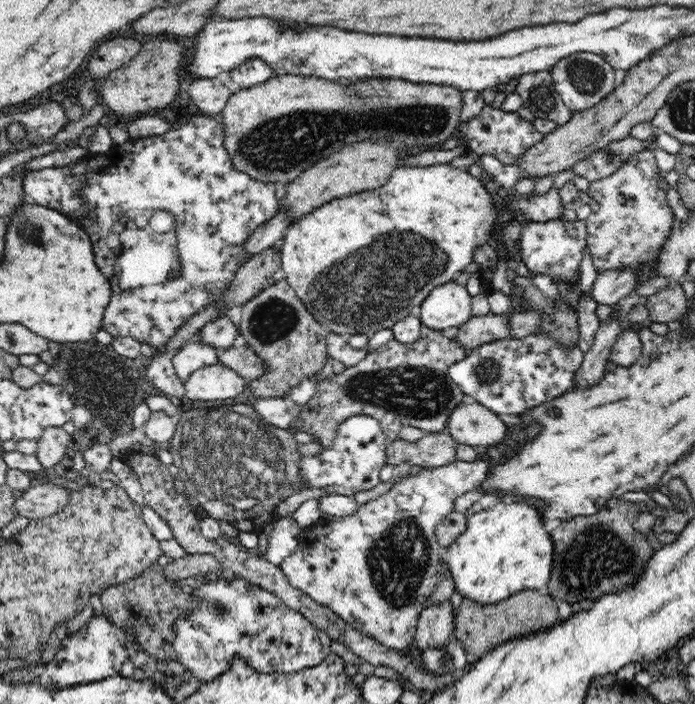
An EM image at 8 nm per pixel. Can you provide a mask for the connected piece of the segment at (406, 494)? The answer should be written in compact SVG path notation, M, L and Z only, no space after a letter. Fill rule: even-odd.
M481 460L457 461L424 469L414 477L408 475L384 495L361 505L358 513L336 516L328 526L312 526L304 531L298 549L281 563L281 571L291 586L305 592L362 634L394 650L410 647L415 643L418 617L439 584L442 547L436 539L436 526L454 512L456 497L478 488L487 468Z

